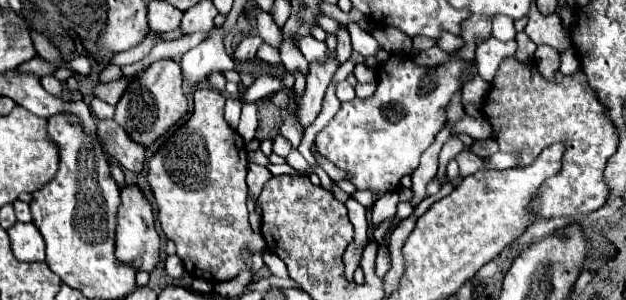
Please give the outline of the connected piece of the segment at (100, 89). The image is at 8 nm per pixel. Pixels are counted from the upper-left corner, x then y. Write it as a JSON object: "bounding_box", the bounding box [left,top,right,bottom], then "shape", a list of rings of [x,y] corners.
{"bounding_box":[94,76,134,106],"shape":[[[122,76],[122,78],[118,78],[118,80],[114,80],[114,82],[108,82],[108,84],[96,84],[94,94],[96,94],[96,98],[100,98],[100,100],[112,104],[112,106],[116,106],[118,100],[122,98],[124,90],[126,90],[126,84],[130,84],[132,80],[134,80],[134,78]]]}

